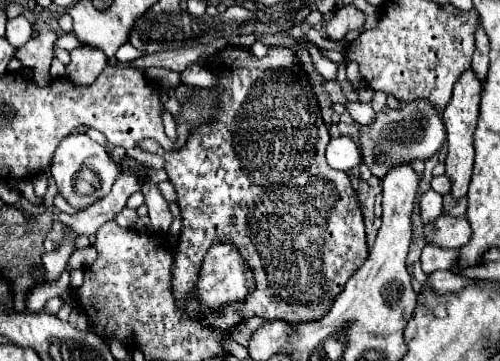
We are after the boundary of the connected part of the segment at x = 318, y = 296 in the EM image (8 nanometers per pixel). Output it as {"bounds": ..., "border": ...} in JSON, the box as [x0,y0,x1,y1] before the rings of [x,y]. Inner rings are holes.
{"bounds":[162,47,368,327],"border":[[[226,47],[226,49],[218,51],[216,55],[212,55],[210,61],[206,63],[206,67],[218,79],[216,85],[210,89],[210,93],[216,95],[216,113],[214,113],[214,117],[210,119],[210,123],[192,125],[188,141],[184,143],[182,149],[162,151],[164,169],[168,173],[168,181],[176,189],[178,207],[180,207],[180,213],[182,213],[182,231],[180,231],[178,249],[174,253],[176,255],[176,263],[174,263],[176,293],[174,295],[178,295],[178,305],[184,305],[184,299],[194,291],[194,281],[198,277],[198,269],[202,265],[202,259],[204,259],[204,253],[208,251],[208,247],[218,243],[218,241],[226,241],[226,243],[234,243],[238,247],[238,251],[242,253],[242,257],[246,257],[246,261],[254,269],[256,291],[242,305],[230,307],[222,315],[208,315],[206,323],[210,323],[214,327],[232,327],[242,317],[254,317],[254,315],[266,317],[266,319],[282,319],[286,323],[318,321],[330,311],[330,307],[334,303],[334,297],[338,293],[342,293],[342,289],[344,289],[346,281],[350,279],[350,275],[354,275],[354,271],[358,271],[358,267],[366,261],[368,249],[366,249],[366,233],[364,233],[362,211],[360,211],[360,205],[358,205],[358,199],[356,199],[356,191],[352,189],[350,177],[348,177],[346,171],[336,171],[326,163],[324,151],[326,151],[326,145],[330,141],[330,133],[328,133],[328,127],[324,125],[318,99],[312,93],[312,83],[310,83],[308,75],[302,71],[302,63],[298,61],[296,53],[288,47],[268,47],[266,57],[256,57],[250,49],[244,49],[244,47]]]}

